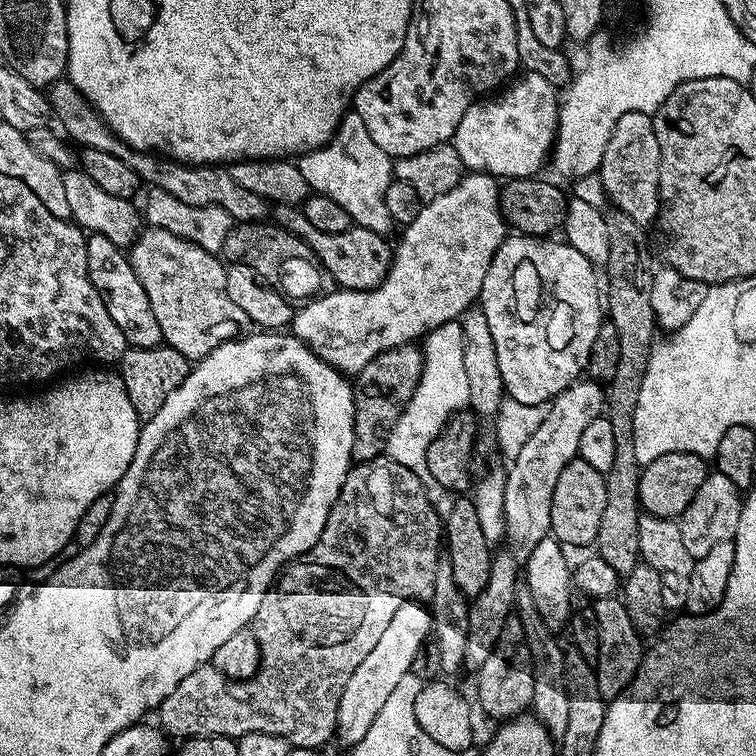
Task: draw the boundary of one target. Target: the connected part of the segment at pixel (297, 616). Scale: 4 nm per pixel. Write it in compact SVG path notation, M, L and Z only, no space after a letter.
M387 455L380 456L377 460L365 460L357 463L355 466L348 469L348 477L346 482L342 486L342 490L338 494L338 498L334 502L334 506L330 510L328 515L328 521L326 526L322 530L322 534L318 538L318 542L308 552L302 553L297 556L296 559L288 561L284 565L282 571L277 575L276 579L272 582L272 587L268 589L267 594L262 598L262 606L258 606L258 614L251 622L252 633L256 635L256 641L258 642L258 650L260 651L260 669L256 672L255 676L250 677L248 680L231 680L222 675L217 668L211 666L199 666L193 667L190 674L186 674L186 678L182 678L182 682L178 682L178 686L174 686L174 690L170 690L170 694L161 702L158 715L160 715L160 721L158 721L159 727L163 729L169 737L175 738L191 738L194 736L230 736L233 738L239 738L250 734L251 732L265 732L266 734L274 734L275 736L281 736L288 740L289 745L293 748L314 748L317 750L323 749L322 746L329 739L330 741L336 735L336 719L338 718L338 702L342 702L342 690L346 690L346 682L350 682L350 674L354 674L354 670L358 670L358 666L362 662L362 658L366 658L366 654L370 654L370 650L374 650L374 646L378 646L378 638L382 638L382 634L386 634L386 626L390 626L390 620L394 618L394 614L398 614L398 610L402 605L409 602L428 602L436 595L436 589L438 587L436 583L436 574L442 567L442 516L436 513L437 505L426 494L426 490L422 486L420 479L410 471L406 466L402 466L398 462L394 462Z

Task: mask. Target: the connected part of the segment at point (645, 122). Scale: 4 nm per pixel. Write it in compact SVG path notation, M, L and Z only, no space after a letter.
M627 112L618 118L606 154L598 171L605 197L612 200L615 211L626 214L634 222L651 225L660 214L660 151L653 117L647 112Z

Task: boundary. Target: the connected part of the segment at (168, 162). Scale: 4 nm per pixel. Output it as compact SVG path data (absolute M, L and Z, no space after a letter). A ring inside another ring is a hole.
M65 78L57 80L46 95L55 119L60 119L59 127L66 133L67 139L73 145L81 149L93 148L96 152L105 152L105 157L113 161L130 166L137 172L141 181L152 190L159 190L165 197L178 198L187 202L189 206L218 206L230 214L233 221L241 224L254 224L265 219L269 215L269 201L263 200L258 194L238 186L234 182L231 171L224 166L197 166L194 164L182 164L163 154L140 152L131 148L125 140L112 133L112 127L100 117L100 111L95 108L79 90L72 85L71 80ZM68 131L68 132L67 132ZM81 144L81 145L80 145Z

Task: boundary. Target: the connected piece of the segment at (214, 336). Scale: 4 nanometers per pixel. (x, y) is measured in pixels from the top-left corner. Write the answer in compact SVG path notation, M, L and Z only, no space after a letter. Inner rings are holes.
M149 227L141 231L132 243L130 259L134 274L138 274L138 282L142 282L142 290L146 290L146 298L150 298L150 310L154 310L158 326L162 326L163 343L178 350L189 361L203 360L218 346L249 331L250 321L246 313L231 300L230 294L226 294L226 268L219 255L202 250L202 246L194 246L194 242L178 238L178 234L170 234L170 230Z

